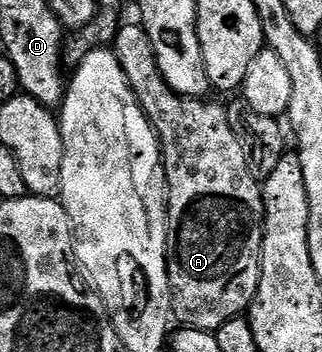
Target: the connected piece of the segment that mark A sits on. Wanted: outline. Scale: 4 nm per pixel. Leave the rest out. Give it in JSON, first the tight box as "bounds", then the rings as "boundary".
{"bounds":[112,22,264,333],"boundary":[[[137,22],[119,26],[112,50],[118,56],[148,121],[162,145],[166,165],[168,210],[166,213],[166,249],[170,274],[172,315],[182,327],[217,333],[229,319],[249,312],[258,292],[262,272],[262,238],[264,237],[264,201],[259,180],[255,179],[246,160],[242,142],[228,121],[228,110],[205,98],[189,99],[176,93],[164,81],[152,41]]]}

